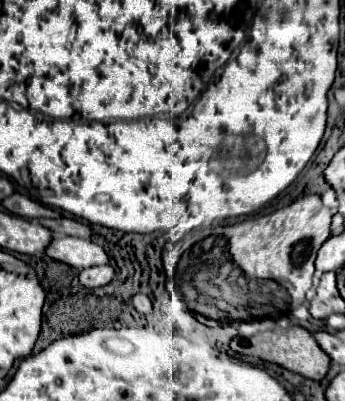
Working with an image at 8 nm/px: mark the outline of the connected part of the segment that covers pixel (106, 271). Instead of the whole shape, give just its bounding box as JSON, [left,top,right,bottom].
[80,265,114,287]

